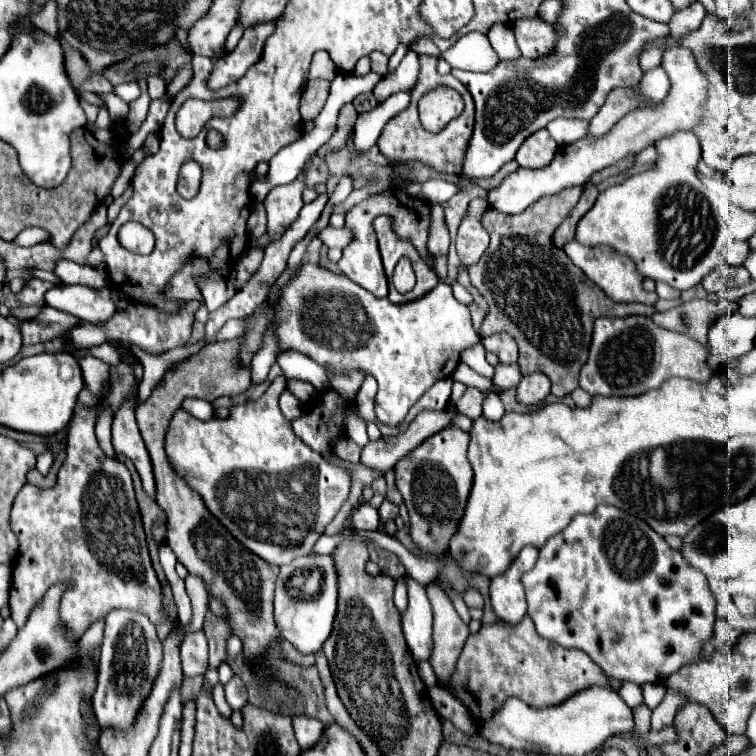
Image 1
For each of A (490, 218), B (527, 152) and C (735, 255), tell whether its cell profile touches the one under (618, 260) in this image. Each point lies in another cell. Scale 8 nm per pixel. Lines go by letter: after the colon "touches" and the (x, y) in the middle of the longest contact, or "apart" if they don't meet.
A: touches (581, 270)
B: apart
C: apart

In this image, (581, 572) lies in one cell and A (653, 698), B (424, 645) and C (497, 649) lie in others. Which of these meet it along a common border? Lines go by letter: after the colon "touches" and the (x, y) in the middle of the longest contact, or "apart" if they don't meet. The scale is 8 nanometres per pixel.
A: touches (651, 682)
B: apart
C: touches (567, 647)

